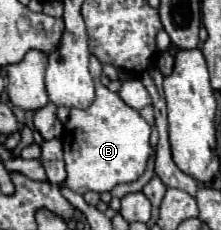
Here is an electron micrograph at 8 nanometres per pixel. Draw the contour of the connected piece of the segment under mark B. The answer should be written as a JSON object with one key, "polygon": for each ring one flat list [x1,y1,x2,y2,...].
{"polygon":[[90,55,90,73,96,81,96,99,88,109,70,109,70,117,64,125,62,145,66,161,66,187,74,193,84,195,86,191,112,191,118,183,136,181,152,153,150,149,150,125,140,117,140,113,128,107,118,93,108,91,100,83,102,67,100,61]]}

